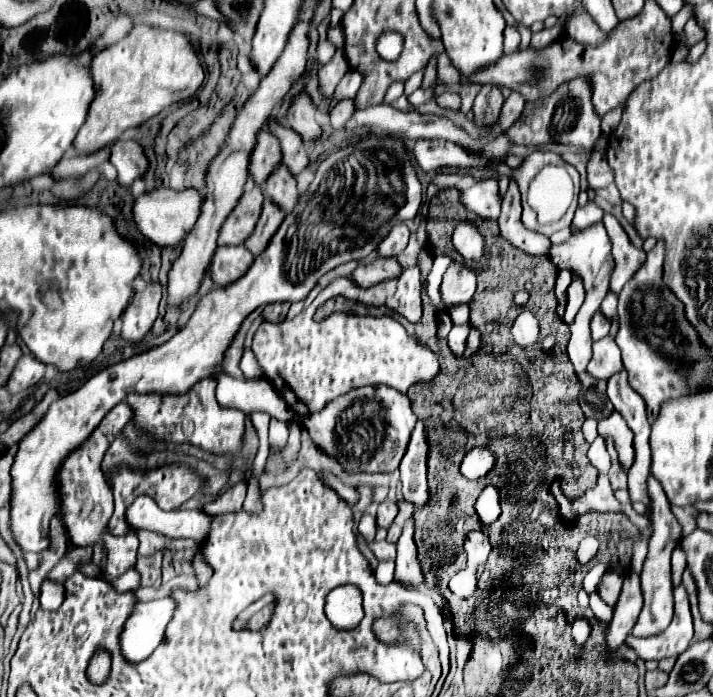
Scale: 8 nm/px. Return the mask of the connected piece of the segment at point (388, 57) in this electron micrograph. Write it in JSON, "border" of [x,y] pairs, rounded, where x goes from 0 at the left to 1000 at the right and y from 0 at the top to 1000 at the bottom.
{"border":[[[537,46],[537,52],[529,55],[529,77],[540,89],[560,86],[560,77],[565,72],[565,52],[554,46]]]}

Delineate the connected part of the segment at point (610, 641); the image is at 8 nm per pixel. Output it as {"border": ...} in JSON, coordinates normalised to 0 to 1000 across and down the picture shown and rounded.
{"border":[[[882,818],[877,824],[877,835],[874,835],[874,846],[868,852],[865,869],[860,875],[860,887],[854,892],[854,904],[851,904],[851,927],[854,930],[865,930],[877,921],[879,910],[885,907],[885,901],[891,898],[896,878],[902,872],[902,849],[899,849],[899,838],[896,838],[896,824],[891,824],[888,818]]]}

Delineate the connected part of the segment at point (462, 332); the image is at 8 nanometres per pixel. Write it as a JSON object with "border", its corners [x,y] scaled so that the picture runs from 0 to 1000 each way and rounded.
{"border":[[[647,465],[647,468],[635,468],[635,471],[633,471],[633,479],[627,482],[627,488],[630,488],[630,499],[633,499],[635,505],[649,505],[649,502],[652,502],[658,473],[661,473],[658,465]]]}

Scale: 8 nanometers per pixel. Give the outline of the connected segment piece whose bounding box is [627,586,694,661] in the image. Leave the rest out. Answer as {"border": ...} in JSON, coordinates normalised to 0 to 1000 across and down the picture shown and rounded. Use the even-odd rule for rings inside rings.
{"border":[[[947,844],[947,884],[938,901],[910,915],[879,915],[879,924],[891,930],[893,941],[903,948],[926,948],[935,941],[952,941],[972,918],[973,901],[961,844]]]}

